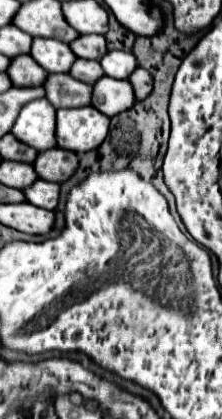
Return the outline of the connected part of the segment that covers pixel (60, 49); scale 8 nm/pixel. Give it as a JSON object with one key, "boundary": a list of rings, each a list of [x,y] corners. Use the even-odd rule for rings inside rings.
{"boundary":[[[33,39],[31,57],[47,71],[47,73],[69,73],[77,55],[63,41],[53,39]]]}

